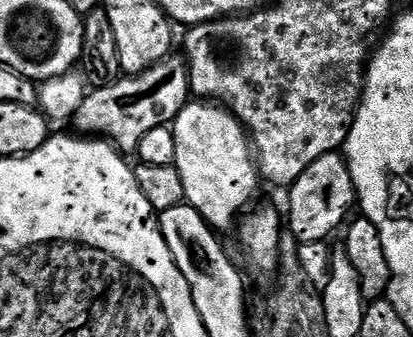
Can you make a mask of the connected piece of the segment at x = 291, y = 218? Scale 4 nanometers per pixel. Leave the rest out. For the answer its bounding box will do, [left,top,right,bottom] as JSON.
[285,151,357,245]

